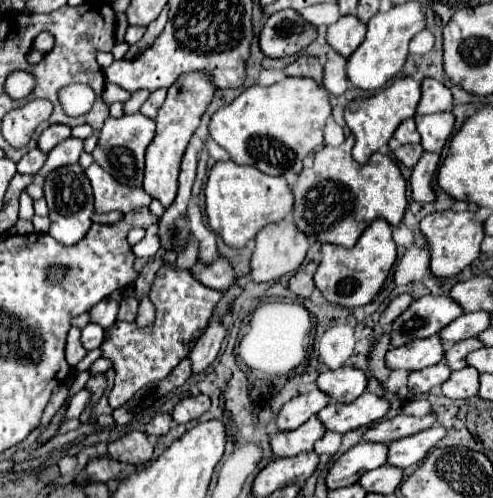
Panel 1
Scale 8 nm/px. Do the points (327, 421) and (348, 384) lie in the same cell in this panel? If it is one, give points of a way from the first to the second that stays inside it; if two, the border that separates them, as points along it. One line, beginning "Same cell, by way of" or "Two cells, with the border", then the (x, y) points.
Two cells, with the border (331, 400), (345, 404), (352, 403), (352, 401), (358, 399), (358, 397), (360, 397), (362, 393), (365, 393), (367, 391)

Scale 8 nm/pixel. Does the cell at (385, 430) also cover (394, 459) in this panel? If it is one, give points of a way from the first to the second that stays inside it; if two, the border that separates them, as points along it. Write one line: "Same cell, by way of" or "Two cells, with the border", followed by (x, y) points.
Two cells, with the border (388, 446), (392, 441), (411, 437), (420, 431), (424, 431), (424, 429), (433, 427), (436, 423)

